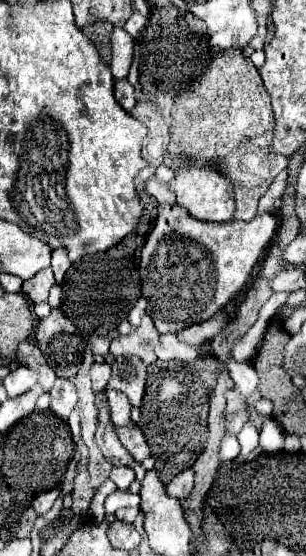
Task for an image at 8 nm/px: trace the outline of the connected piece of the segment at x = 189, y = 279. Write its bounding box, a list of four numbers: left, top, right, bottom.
[140,206,278,332]

